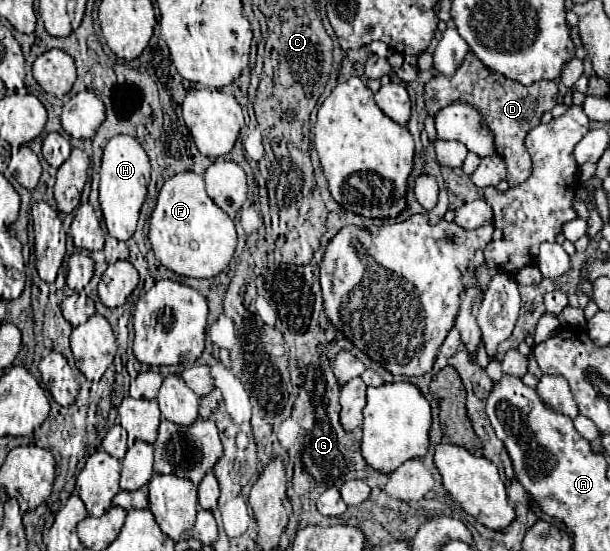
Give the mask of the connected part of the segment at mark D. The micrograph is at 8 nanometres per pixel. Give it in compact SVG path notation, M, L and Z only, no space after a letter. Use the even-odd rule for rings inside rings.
M471 52L465 56L463 64L457 68L457 72L447 78L445 74L435 74L425 84L425 106L429 114L437 114L441 106L447 106L449 102L473 102L483 116L487 126L491 128L495 136L497 154L507 164L507 182L511 188L523 184L531 176L531 156L525 148L525 136L531 128L535 128L541 122L541 116L551 110L557 104L557 84L555 82L535 82L531 86L523 86L519 82L509 82L507 78L501 78L499 74L487 70Z

